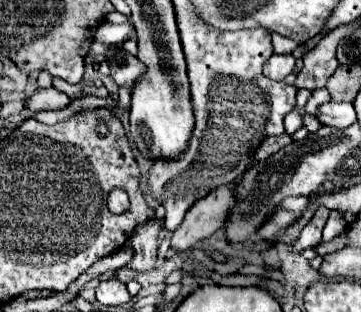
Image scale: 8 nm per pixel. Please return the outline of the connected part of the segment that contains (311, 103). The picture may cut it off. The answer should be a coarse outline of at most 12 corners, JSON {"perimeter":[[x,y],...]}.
{"perimeter":[[315,89],[311,99],[305,105],[309,115],[315,115],[313,111],[329,101],[329,91]]}

